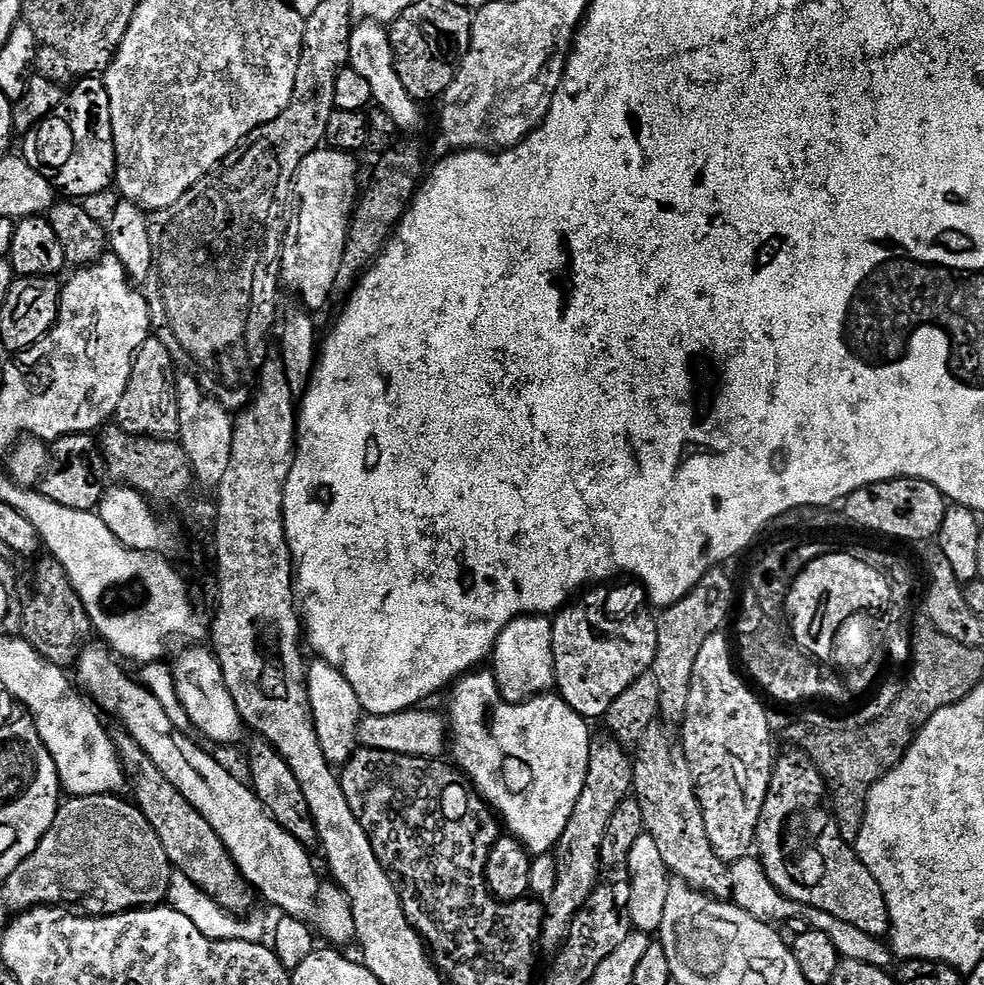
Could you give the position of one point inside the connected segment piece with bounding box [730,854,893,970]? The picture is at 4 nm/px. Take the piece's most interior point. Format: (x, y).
(752, 891)

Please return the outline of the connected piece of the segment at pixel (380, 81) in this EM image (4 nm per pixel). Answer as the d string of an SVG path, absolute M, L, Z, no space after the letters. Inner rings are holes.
M359 21L351 32L347 61L348 66L369 83L373 103L393 118L399 131L404 132L419 126L419 105L398 78L396 63L393 62L391 35L383 25L376 21Z

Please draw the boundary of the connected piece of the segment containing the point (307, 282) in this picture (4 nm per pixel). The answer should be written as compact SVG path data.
M324 146L302 158L302 166L295 176L294 192L300 195L300 221L296 220L294 231L285 237L279 259L279 279L281 285L299 294L307 311L315 312L330 302L332 286L342 263L342 256L347 246L348 231L357 208L358 189L356 190L355 155L347 151L333 151Z

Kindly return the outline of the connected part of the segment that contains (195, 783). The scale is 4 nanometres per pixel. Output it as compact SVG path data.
M98 642L79 653L74 665L74 676L76 672L75 679L79 687L91 697L95 707L105 708L114 719L121 720L124 723L123 731L132 736L138 746L142 746L144 753L154 762L154 766L158 766L158 770L162 770L162 774L166 774L166 778L178 789L182 798L186 798L186 802L190 802L190 806L194 806L194 810L198 810L198 814L202 814L202 818L206 818L206 822L214 826L218 838L222 838L226 850L232 856L232 861L239 866L240 873L259 895L260 892L264 895L265 902L281 908L279 911L285 916L311 917L316 910L316 896L320 893L322 880L321 877L316 877L316 868L308 857L309 849L274 820L244 780L243 784L234 773L227 772L210 753L203 752L190 737L184 736L188 734L181 734L174 722L170 722L170 714L166 714L162 702L158 702L158 698L154 698L154 694L150 694L139 679L128 680L119 663L121 661L103 643Z

